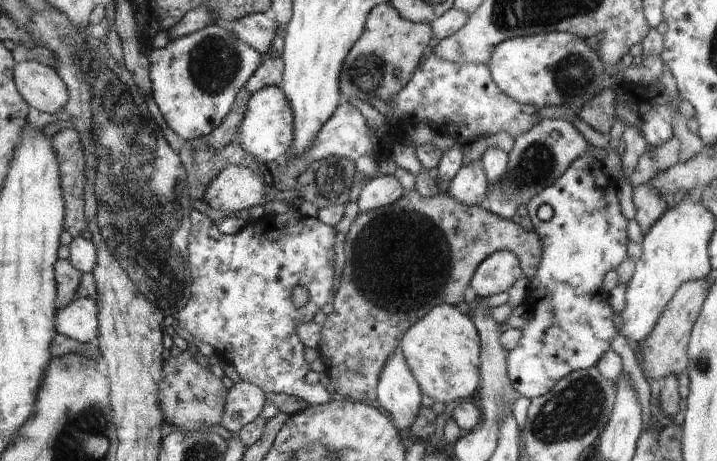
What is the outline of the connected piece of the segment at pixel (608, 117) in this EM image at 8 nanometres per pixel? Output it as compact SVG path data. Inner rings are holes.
M608 87L586 103L578 112L581 120L589 124L606 137L610 138L612 124L617 117L617 96Z

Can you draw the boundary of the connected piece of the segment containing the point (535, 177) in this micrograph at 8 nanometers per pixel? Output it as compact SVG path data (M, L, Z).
M564 118L538 121L529 131L515 138L513 148L507 154L507 167L502 178L488 187L487 210L510 221L520 206L527 205L543 188L554 184L576 158L586 153L599 161L607 155L603 148L590 146L572 123Z

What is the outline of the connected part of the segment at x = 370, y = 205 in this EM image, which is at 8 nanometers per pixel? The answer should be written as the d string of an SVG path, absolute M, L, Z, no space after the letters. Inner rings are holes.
M382 175L373 177L363 186L357 200L359 212L366 212L385 207L402 198L405 188L395 175Z

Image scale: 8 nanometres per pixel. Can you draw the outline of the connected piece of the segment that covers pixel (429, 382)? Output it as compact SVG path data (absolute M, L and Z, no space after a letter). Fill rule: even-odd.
M436 305L404 333L399 346L422 394L453 405L477 392L481 381L481 338L471 316L460 306Z

